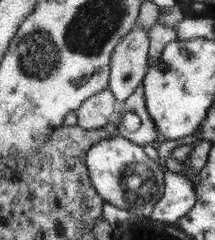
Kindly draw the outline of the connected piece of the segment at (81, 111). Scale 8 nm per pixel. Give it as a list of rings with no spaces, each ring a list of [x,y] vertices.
[[[107,89],[85,99],[81,107],[75,112],[77,125],[83,129],[93,130],[108,125],[109,117],[118,110],[118,103],[113,92]]]

